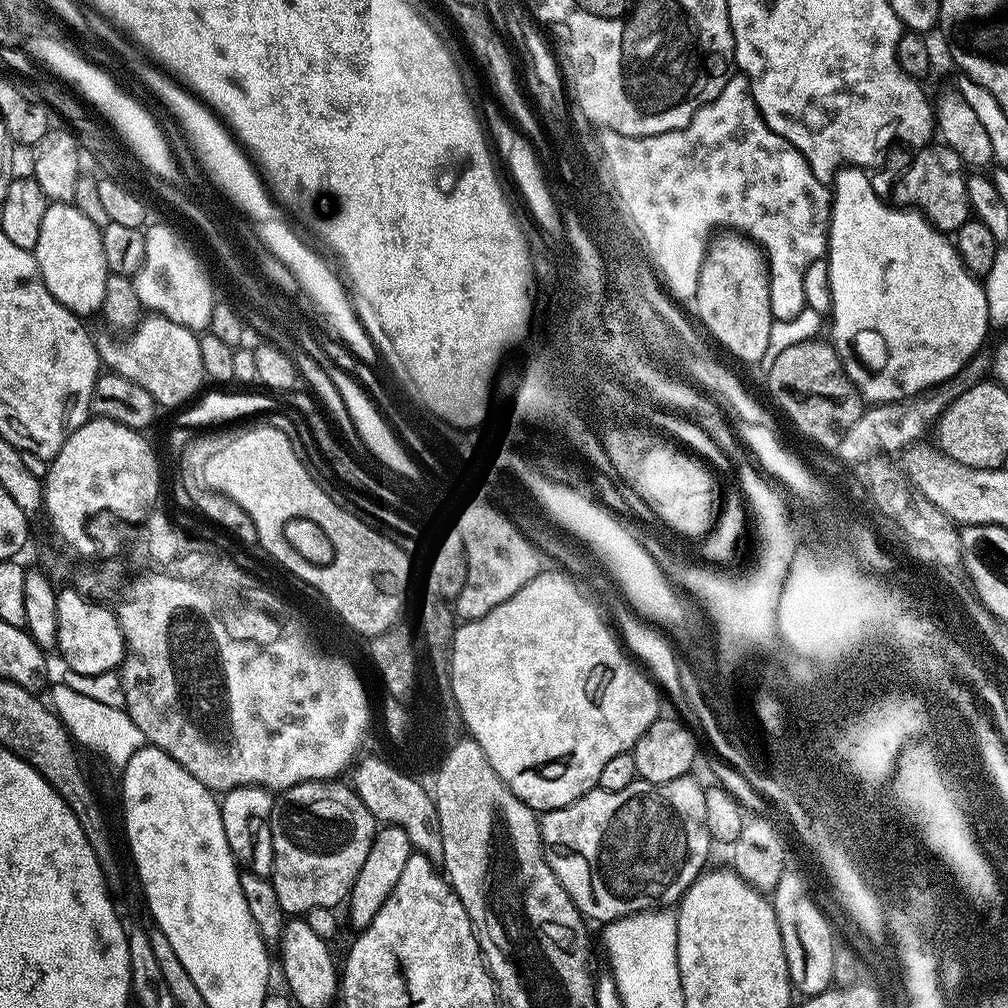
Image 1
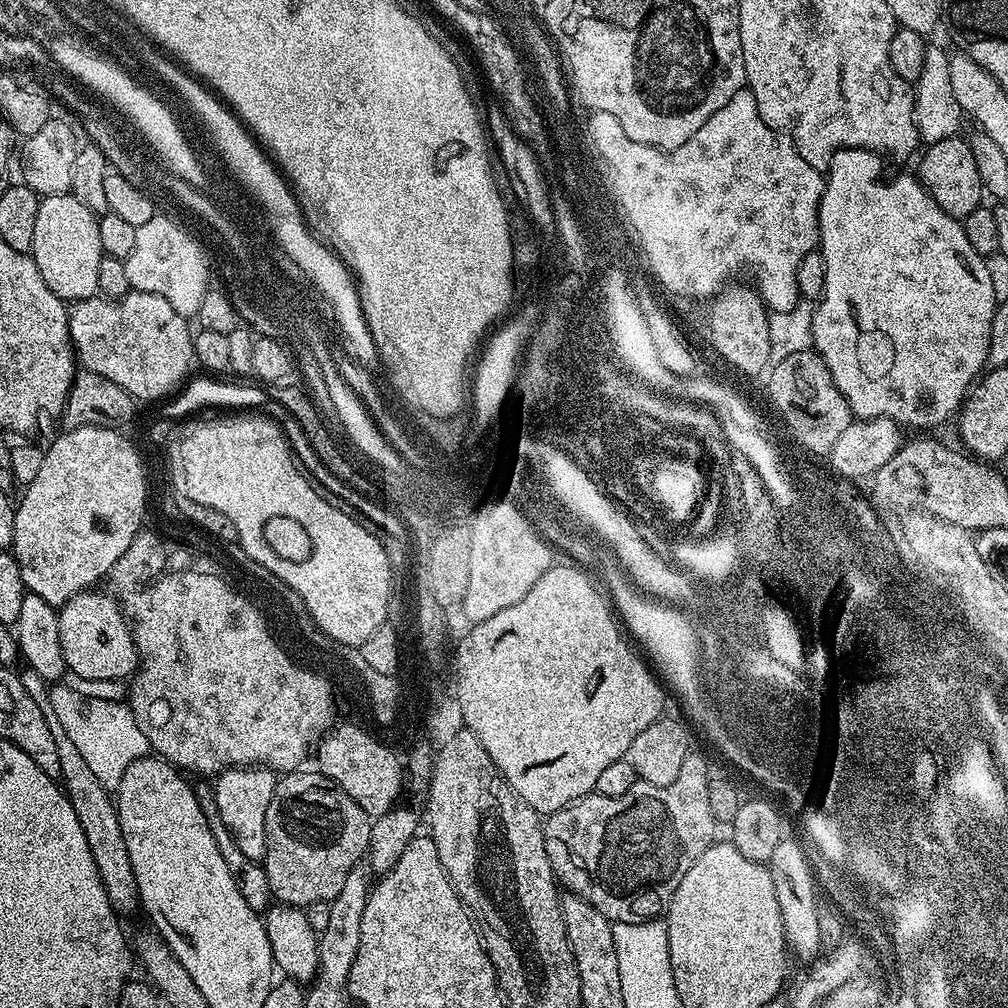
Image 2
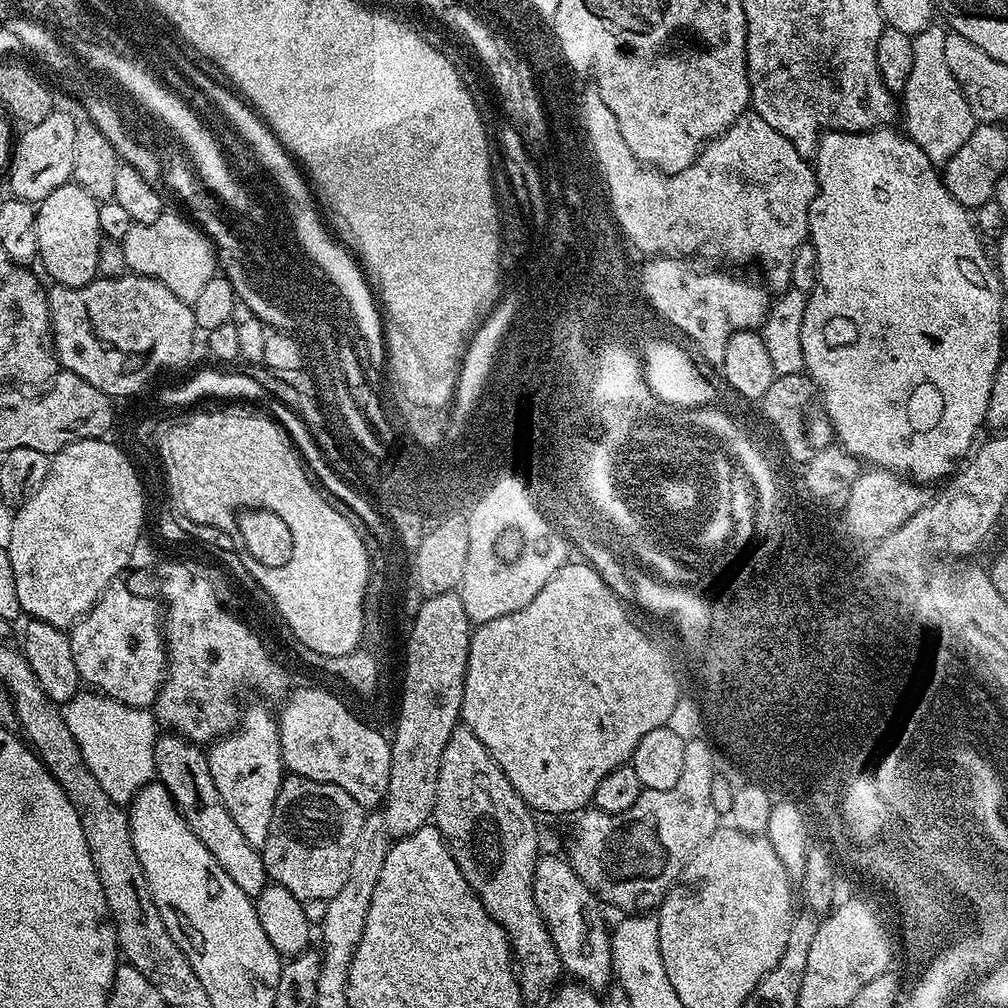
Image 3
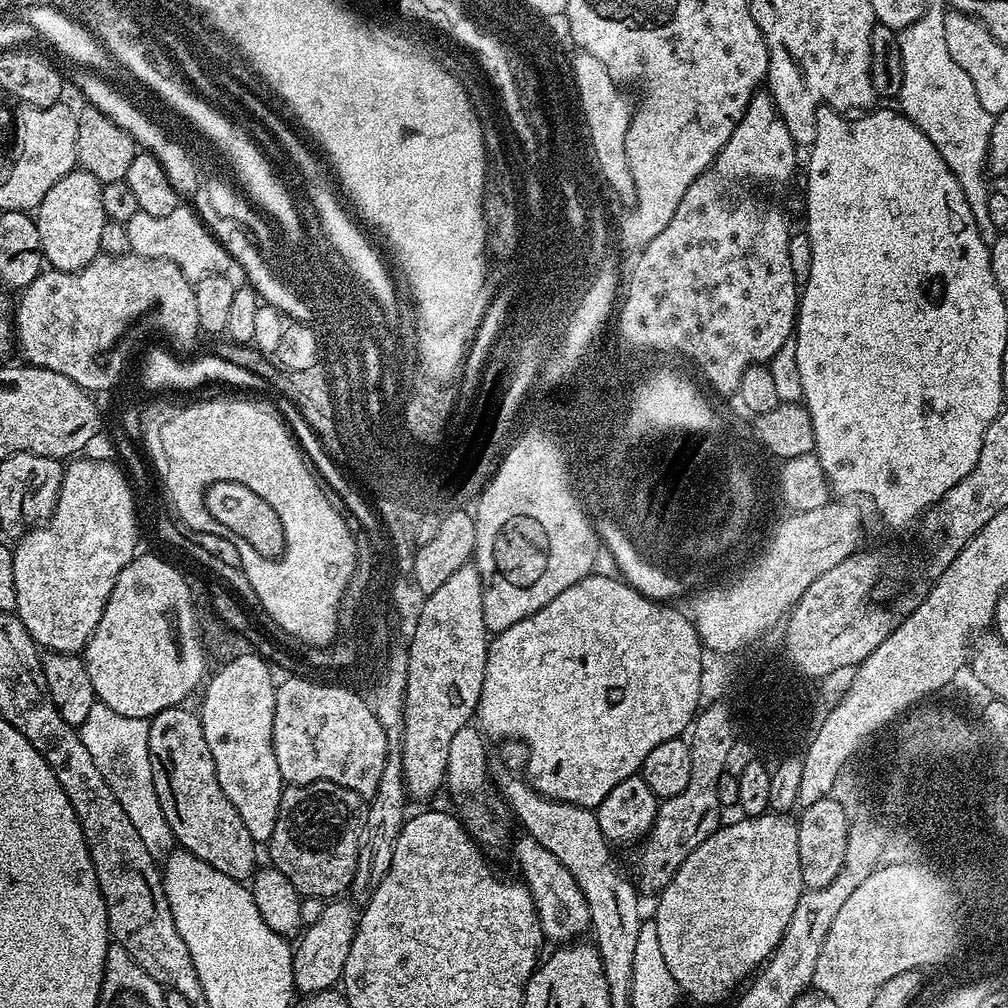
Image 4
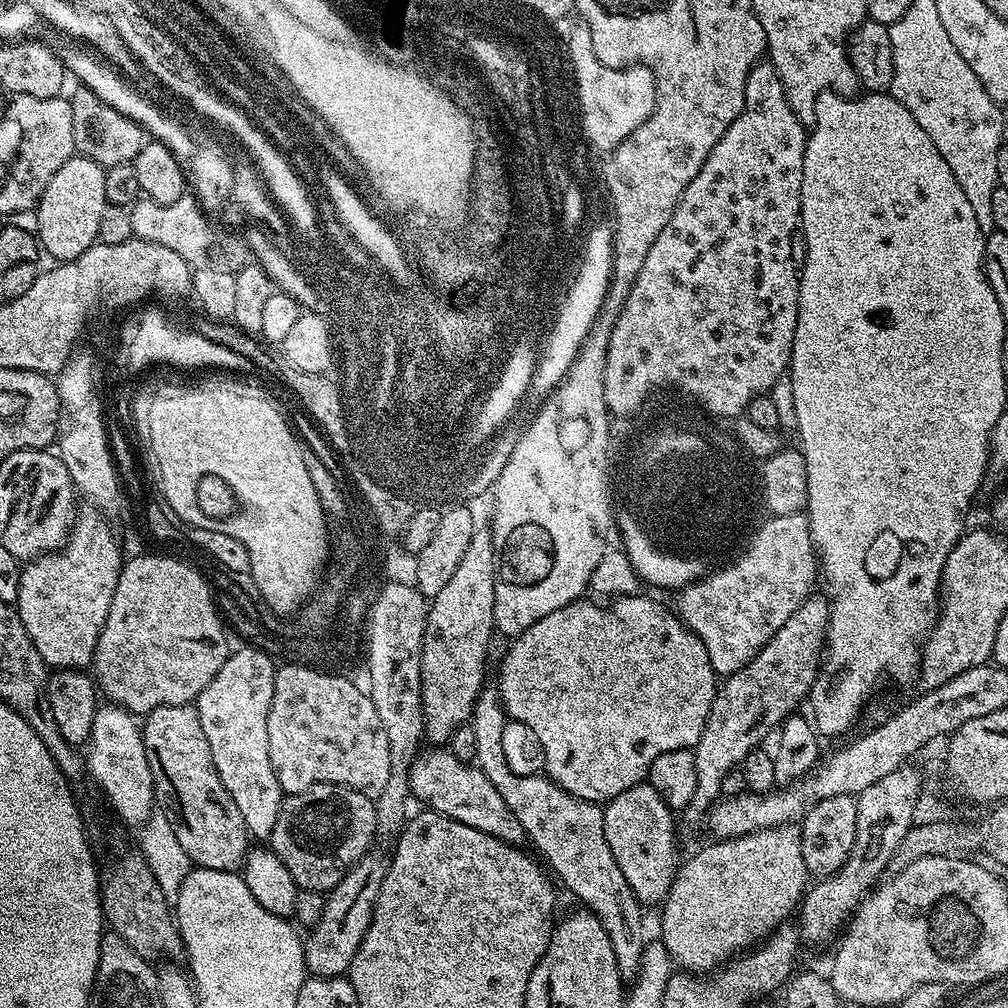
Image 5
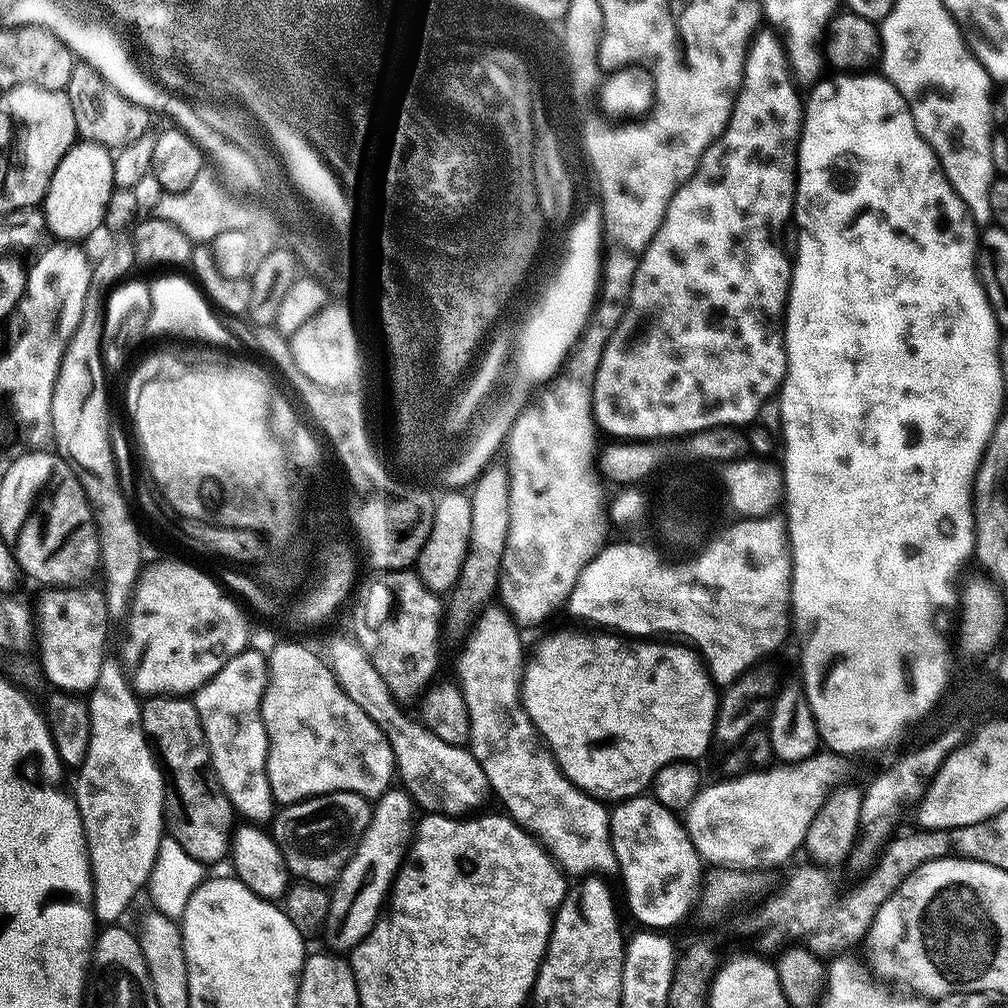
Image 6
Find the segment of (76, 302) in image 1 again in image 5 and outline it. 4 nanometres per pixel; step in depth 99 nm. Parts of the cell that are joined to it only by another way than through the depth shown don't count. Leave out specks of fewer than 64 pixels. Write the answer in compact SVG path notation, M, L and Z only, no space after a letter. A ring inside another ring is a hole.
M73 154L50 178L50 186L42 194L35 209L36 228L43 251L53 256L53 261L63 262L78 258L93 244L97 243L99 223L106 205L105 169L85 156ZM40 231L40 232L39 232Z

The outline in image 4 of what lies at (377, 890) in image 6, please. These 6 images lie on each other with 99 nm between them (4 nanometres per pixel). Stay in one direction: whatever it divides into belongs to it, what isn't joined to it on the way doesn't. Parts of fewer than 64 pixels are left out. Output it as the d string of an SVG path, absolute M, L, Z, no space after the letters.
M340 902L325 903L322 918L318 918L318 922L307 925L306 931L299 937L300 945L298 943L295 945L292 965L297 993L326 992L335 989L343 981L344 968L347 966L347 958L355 942L361 913L355 903L336 903Z

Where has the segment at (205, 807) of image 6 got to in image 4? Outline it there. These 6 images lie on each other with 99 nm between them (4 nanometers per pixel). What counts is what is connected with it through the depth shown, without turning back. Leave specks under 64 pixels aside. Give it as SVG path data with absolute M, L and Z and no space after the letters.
M177 706L153 716L148 721L148 753L158 802L175 843L226 874L226 878L251 881L258 868L258 845L250 838L250 830L246 830L238 810L234 810L234 802L226 798L218 782L214 754L206 746L199 715L188 706Z

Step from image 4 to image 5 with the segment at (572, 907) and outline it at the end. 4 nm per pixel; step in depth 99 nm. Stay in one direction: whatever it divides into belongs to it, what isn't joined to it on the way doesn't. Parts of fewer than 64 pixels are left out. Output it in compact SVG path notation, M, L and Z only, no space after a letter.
M452 750L428 751L432 752L421 751L408 771L408 781L417 801L420 799L431 811L439 812L466 826L474 826L474 830L482 830L507 844L520 846L528 840L522 822L514 818L514 810L510 810L510 806L502 802L502 794L498 794L498 790L490 786L490 778L482 774L479 766L468 769L469 765L459 760Z

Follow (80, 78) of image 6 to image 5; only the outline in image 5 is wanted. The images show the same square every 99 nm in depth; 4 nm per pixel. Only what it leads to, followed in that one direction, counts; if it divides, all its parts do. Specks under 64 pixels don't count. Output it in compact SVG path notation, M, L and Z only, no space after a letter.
M76 86L67 101L70 118L74 118L74 146L79 155L99 164L105 170L110 166L130 164L136 159L138 150L142 150L146 143L146 133L138 122L114 110L114 106L102 102L102 98L94 94L94 90L83 86Z

